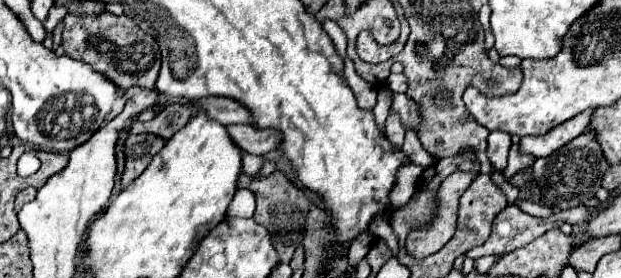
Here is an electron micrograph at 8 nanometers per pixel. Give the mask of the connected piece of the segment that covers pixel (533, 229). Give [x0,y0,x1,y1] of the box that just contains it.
[465,205,589,261]

